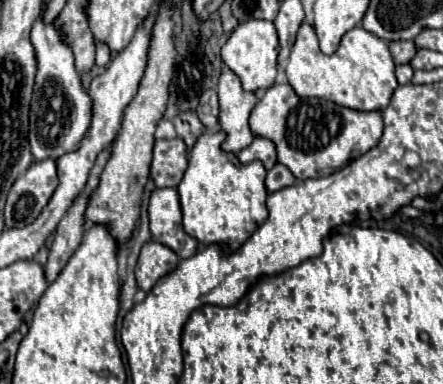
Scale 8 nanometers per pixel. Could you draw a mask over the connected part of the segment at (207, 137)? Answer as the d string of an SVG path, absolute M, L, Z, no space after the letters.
M224 131L204 133L196 139L194 147L188 151L188 167L178 185L178 195L184 231L204 245L222 243L226 251L232 251L240 247L268 217L268 193L264 187L264 165L260 161L252 161L248 165L240 163L234 153L226 153L222 149L224 139Z

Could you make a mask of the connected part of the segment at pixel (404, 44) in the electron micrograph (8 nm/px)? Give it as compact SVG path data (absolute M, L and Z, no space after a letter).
M396 41L396 43L390 43L390 51L396 65L410 63L410 59L416 55L416 45L414 41Z

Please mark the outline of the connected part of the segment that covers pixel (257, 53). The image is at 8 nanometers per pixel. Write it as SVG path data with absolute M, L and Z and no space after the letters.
M248 19L248 23L240 23L234 27L230 39L222 47L222 61L240 77L244 91L262 93L274 85L278 73L278 39L272 21L264 19Z

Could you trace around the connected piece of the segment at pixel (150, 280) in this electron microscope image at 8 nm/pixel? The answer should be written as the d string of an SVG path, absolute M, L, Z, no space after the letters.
M148 241L138 257L136 281L142 291L150 291L158 279L168 275L178 265L178 255L158 241Z

